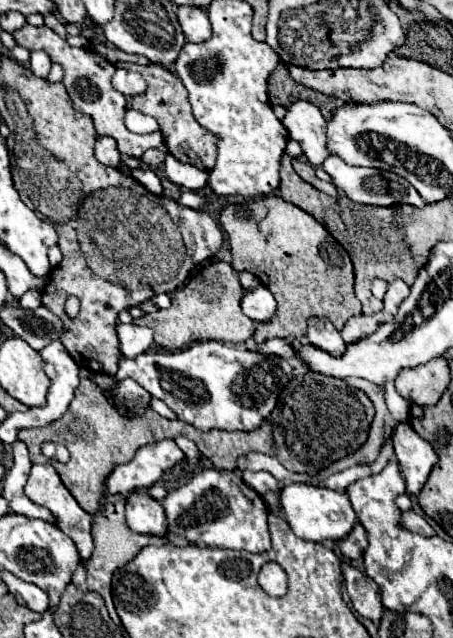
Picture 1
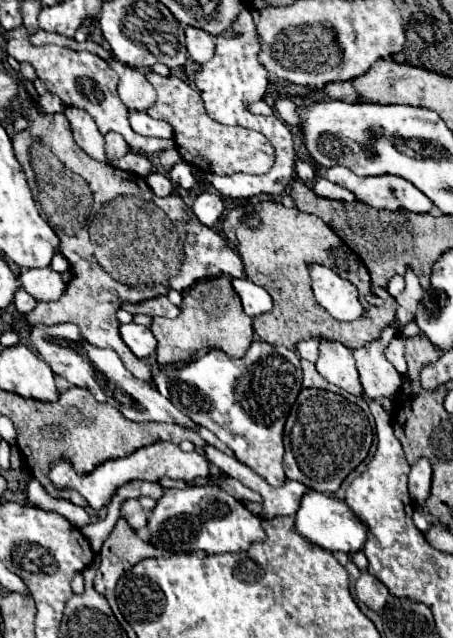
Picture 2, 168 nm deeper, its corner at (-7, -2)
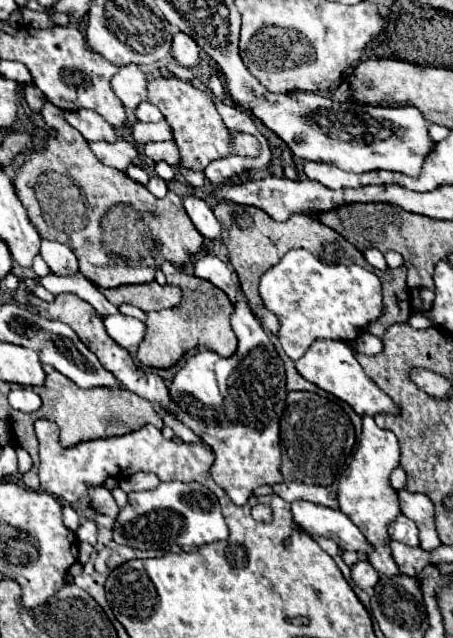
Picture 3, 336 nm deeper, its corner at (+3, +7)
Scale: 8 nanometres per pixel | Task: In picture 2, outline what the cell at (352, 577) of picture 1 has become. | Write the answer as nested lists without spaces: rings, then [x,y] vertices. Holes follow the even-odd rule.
[[[364,571],[356,581],[356,597],[370,609],[380,611],[388,599],[388,587]]]

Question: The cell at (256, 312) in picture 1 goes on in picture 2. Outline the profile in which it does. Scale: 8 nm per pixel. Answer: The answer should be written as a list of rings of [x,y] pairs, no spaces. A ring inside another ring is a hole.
[[[234,277],[232,287],[238,293],[238,297],[242,299],[242,307],[244,307],[246,315],[256,317],[256,315],[262,315],[272,309],[272,297],[262,287],[254,285],[252,281]]]

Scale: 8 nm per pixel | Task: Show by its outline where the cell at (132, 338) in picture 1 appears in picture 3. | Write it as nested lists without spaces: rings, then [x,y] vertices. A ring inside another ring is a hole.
[[[124,314],[106,316],[104,326],[106,326],[108,336],[132,354],[138,350],[142,338],[146,334],[144,322],[140,322],[136,318],[130,318],[130,316],[124,316]]]

